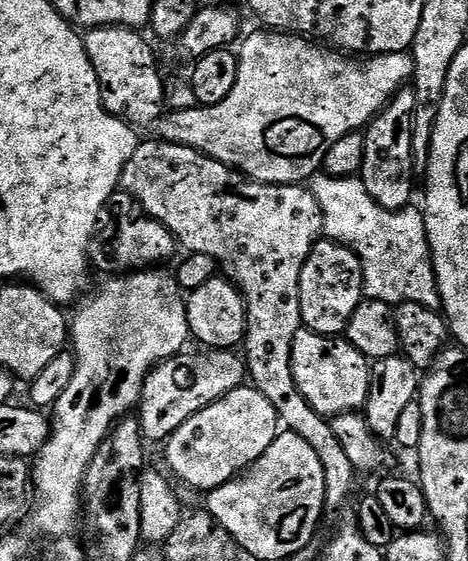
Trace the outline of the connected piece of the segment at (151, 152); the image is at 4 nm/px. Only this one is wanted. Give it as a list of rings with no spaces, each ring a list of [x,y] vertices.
[[[169,141],[157,142],[139,142],[136,153],[132,153],[128,165],[124,165],[122,170],[121,190],[129,191],[151,217],[160,221],[173,233],[181,246],[183,243],[187,247],[187,252],[207,255],[216,260],[221,274],[241,291],[242,299],[246,303],[244,358],[249,382],[257,391],[264,393],[268,401],[272,401],[272,409],[276,409],[279,420],[289,430],[304,437],[304,441],[308,441],[312,449],[316,449],[316,457],[320,457],[320,465],[324,465],[325,510],[344,510],[349,505],[350,498],[351,503],[355,498],[354,466],[344,454],[344,445],[336,441],[336,433],[332,433],[330,419],[316,413],[316,409],[312,409],[312,405],[304,401],[304,393],[300,393],[292,377],[292,341],[296,333],[303,330],[300,313],[300,273],[306,264],[306,258],[313,253],[315,243],[324,235],[322,214],[316,197],[309,186],[296,183],[261,183],[191,147]]]

